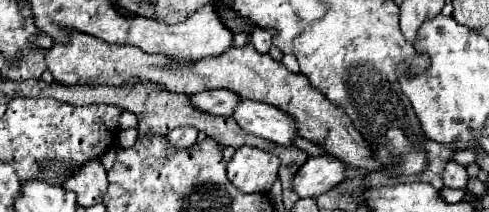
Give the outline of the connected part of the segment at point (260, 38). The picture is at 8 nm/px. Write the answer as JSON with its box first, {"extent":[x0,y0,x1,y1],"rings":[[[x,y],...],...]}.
{"extent":[249,28,273,54],"rings":[[[255,28],[253,32],[251,32],[251,38],[249,38],[249,42],[255,46],[255,50],[257,52],[261,52],[261,54],[267,54],[269,52],[269,48],[271,48],[271,42],[273,40],[273,30],[265,30],[265,28]]]}

